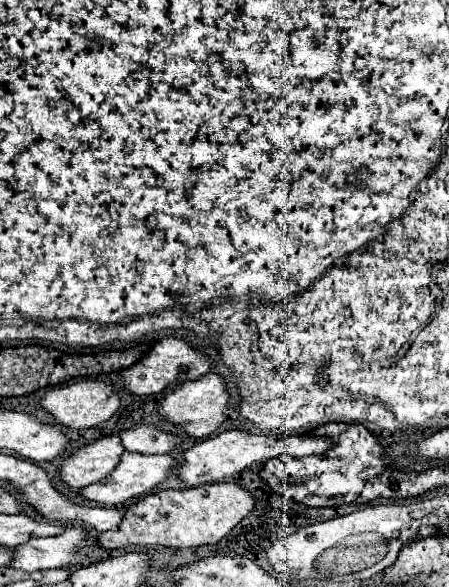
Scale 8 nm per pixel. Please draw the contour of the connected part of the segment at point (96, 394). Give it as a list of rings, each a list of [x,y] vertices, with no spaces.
[[[81,379],[75,383],[63,385],[63,387],[55,387],[55,389],[47,391],[45,397],[41,399],[41,407],[45,411],[49,411],[59,423],[65,423],[75,429],[101,425],[119,409],[119,405],[121,405],[119,391],[111,383],[95,381],[95,379]]]

